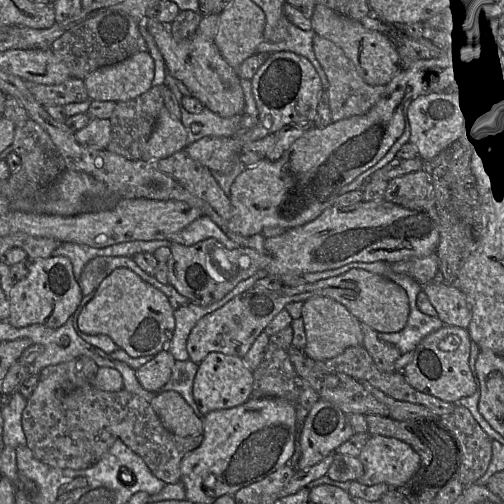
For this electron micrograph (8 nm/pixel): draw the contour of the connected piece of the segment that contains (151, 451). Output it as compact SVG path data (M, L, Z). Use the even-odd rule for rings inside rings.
M86 356L77 357L71 361L43 368L38 374L38 383L22 412L22 428L26 438L26 446L36 459L42 463L59 469L86 469L97 463L110 449L113 443L120 439L134 453L139 455L152 474L166 484L180 481L180 463L183 457L196 449L203 441L203 435L180 437L168 431L162 424L150 403L142 397L132 394L124 388L116 392L106 392L91 385L91 379L99 367ZM75 389L83 389L79 398L79 407L66 410L62 404L62 396Z

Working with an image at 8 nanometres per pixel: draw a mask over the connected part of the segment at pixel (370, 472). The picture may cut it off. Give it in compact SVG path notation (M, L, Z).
M371 435L357 457L363 465L359 483L380 483L390 488L405 484L418 471L420 457L407 443L380 435Z

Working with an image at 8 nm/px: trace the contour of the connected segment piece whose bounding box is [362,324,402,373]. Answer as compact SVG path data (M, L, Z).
M362 324L363 344L369 352L376 366L387 373L395 372L395 362L402 355L392 344L380 339L378 332Z

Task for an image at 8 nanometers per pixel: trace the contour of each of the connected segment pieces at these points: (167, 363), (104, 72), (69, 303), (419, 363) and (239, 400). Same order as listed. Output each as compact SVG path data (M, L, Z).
M163 349L136 370L138 382L145 390L158 394L170 380L175 361L172 354Z
M138 52L119 63L98 68L83 81L91 101L123 102L148 91L153 86L154 73L149 52Z
M65 256L33 260L28 274L14 283L10 291L10 314L7 321L15 328L41 324L56 329L66 323L79 306L83 295L73 266Z
M443 325L421 340L414 350L411 362L408 363L402 373L406 381L416 390L440 400L457 404L460 399L473 395L477 390L477 384L469 365L471 344L472 340L467 329Z
M220 352L209 353L199 364L193 384L193 398L202 415L244 404L252 396L253 371L243 358Z

